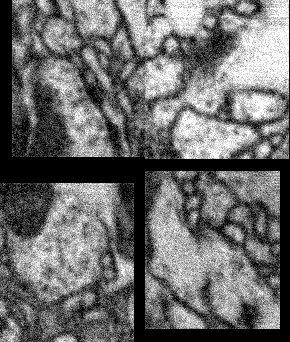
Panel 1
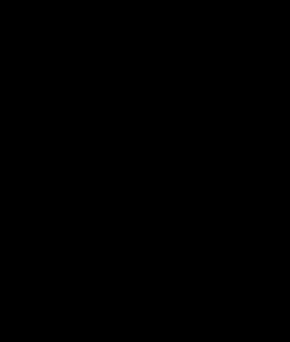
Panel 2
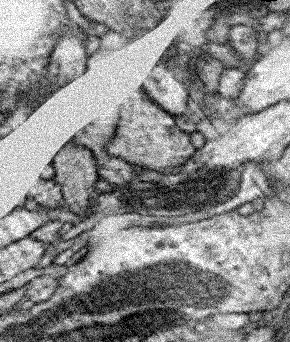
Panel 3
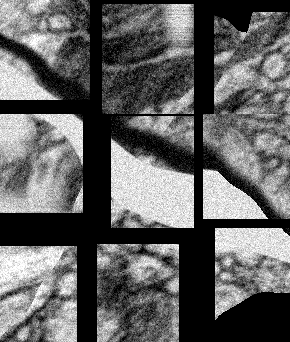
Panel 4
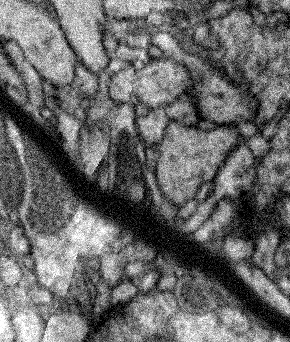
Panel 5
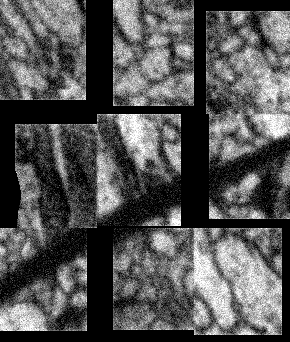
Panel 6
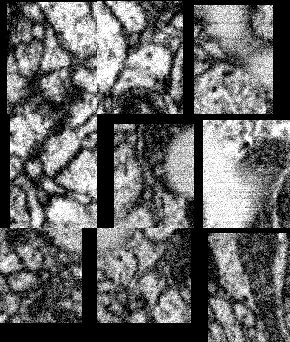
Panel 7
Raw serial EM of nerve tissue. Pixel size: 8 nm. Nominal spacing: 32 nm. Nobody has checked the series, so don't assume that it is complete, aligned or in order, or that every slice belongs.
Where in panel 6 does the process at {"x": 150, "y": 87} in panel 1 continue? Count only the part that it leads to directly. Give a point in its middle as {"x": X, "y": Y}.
{"x": 185, "y": 92}

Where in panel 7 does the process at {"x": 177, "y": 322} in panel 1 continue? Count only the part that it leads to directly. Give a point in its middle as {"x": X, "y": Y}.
{"x": 125, "y": 8}

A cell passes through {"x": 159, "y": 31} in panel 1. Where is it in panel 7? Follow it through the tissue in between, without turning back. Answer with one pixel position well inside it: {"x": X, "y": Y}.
{"x": 121, "y": 267}

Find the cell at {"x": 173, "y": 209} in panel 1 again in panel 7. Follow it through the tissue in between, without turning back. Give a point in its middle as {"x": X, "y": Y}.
{"x": 105, "y": 48}

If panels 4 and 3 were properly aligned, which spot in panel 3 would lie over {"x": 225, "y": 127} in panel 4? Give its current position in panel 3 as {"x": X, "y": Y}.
{"x": 82, "y": 208}

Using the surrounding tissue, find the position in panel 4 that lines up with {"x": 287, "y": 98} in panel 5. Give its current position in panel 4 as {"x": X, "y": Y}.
{"x": 260, "y": 287}

